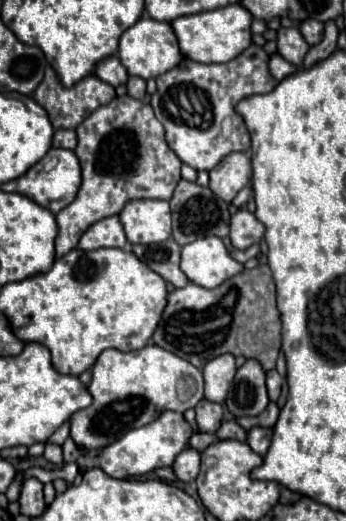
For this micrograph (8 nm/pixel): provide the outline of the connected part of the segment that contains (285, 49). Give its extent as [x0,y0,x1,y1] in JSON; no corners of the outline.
[276,27,310,67]

